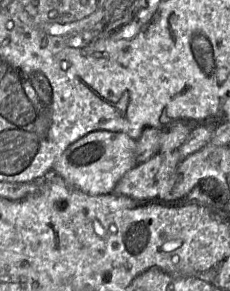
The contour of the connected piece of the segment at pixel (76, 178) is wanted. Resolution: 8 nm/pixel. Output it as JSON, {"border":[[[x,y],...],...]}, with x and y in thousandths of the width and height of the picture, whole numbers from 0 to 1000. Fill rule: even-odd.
{"border":[[[404,450],[313,491],[230,567],[226,595],[387,670],[474,667],[587,567],[591,485],[530,454]]]}

